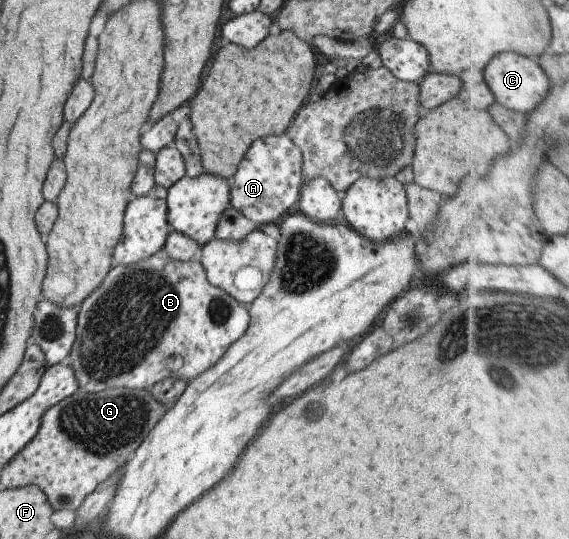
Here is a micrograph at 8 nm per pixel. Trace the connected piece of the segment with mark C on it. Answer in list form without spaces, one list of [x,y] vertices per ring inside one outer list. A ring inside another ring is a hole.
[[[505,51],[495,56],[490,66],[486,68],[486,82],[502,106],[518,112],[532,112],[540,102],[544,101],[551,88],[551,79],[546,76],[538,60],[517,54],[516,51]]]

